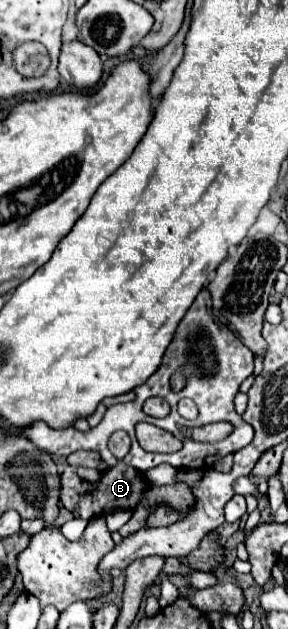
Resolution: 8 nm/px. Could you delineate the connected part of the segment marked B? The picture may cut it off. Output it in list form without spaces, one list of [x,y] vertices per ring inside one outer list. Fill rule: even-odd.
[[[118,461],[114,467],[102,471],[102,477],[96,483],[90,481],[82,481],[76,475],[74,467],[66,467],[62,473],[62,505],[72,511],[78,513],[82,519],[94,519],[100,515],[106,515],[114,509],[126,509],[126,511],[134,511],[144,495],[148,491],[148,481],[144,479],[144,475],[138,469],[128,467],[124,461]]]

